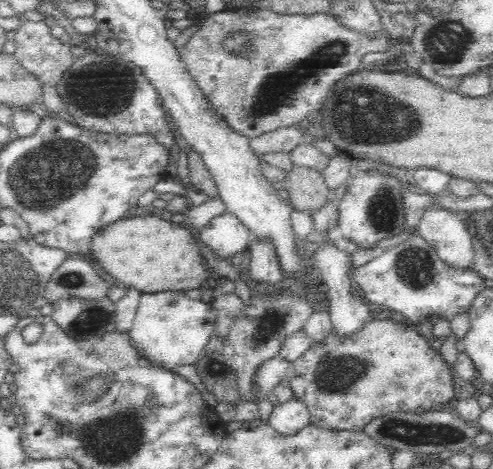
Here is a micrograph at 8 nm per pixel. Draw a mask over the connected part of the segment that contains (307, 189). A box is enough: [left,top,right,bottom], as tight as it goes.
[282,164,329,211]

